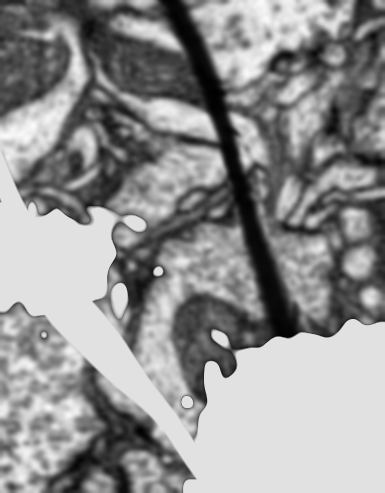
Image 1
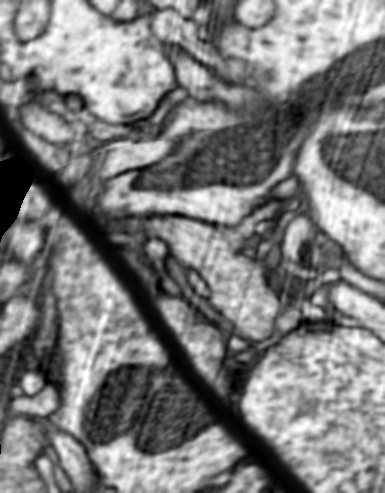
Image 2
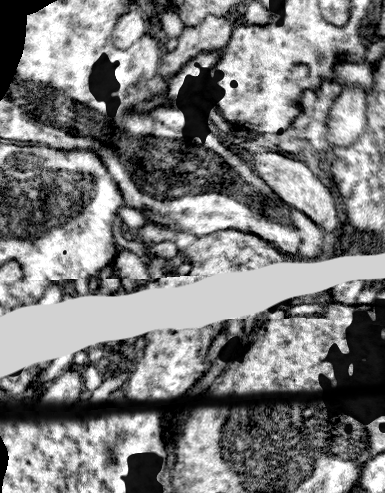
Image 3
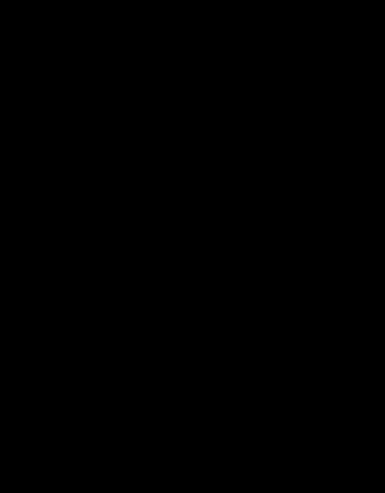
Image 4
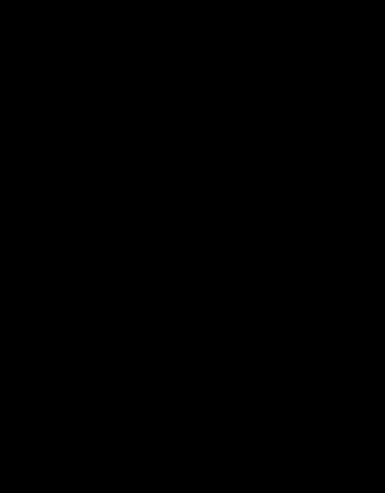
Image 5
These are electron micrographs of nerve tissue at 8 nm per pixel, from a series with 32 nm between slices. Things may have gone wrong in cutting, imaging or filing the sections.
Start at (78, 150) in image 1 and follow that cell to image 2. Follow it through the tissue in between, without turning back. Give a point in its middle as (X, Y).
(299, 237)

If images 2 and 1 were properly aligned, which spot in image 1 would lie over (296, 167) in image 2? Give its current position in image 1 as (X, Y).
(87, 77)

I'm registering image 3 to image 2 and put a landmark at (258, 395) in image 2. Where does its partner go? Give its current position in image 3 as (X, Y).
(149, 440)

